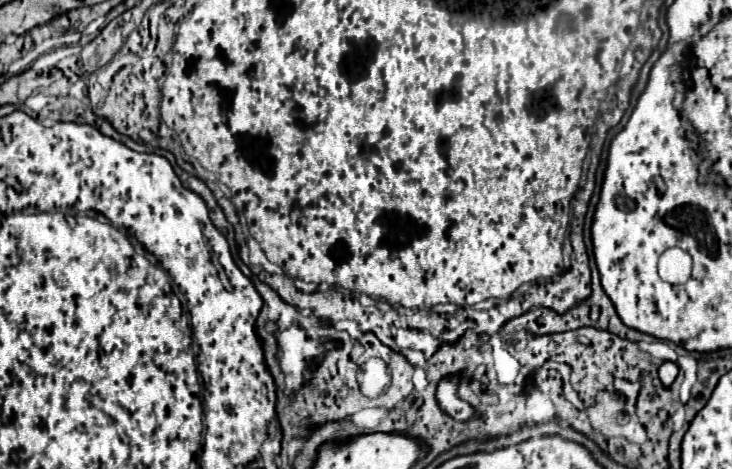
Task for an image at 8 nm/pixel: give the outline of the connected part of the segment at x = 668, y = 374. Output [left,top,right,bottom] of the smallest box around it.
[658,362,678,388]

